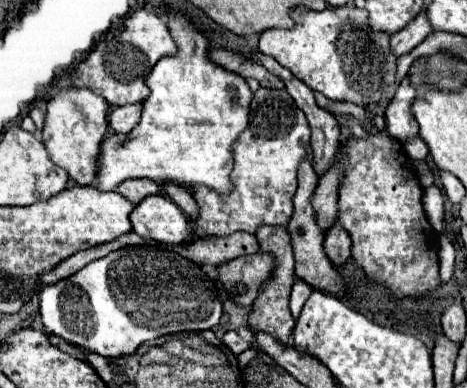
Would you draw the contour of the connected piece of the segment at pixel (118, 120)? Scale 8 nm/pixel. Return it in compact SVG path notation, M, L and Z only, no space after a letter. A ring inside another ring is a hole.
M126 104L114 108L108 120L110 136L126 136L138 124L140 112L142 112L142 104Z

